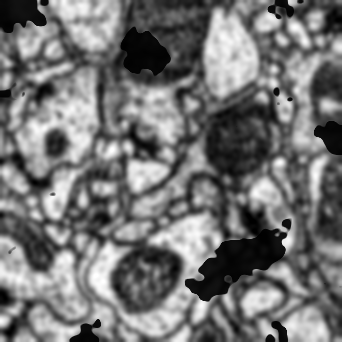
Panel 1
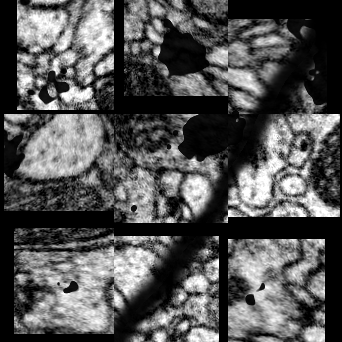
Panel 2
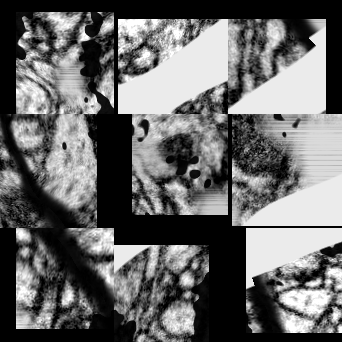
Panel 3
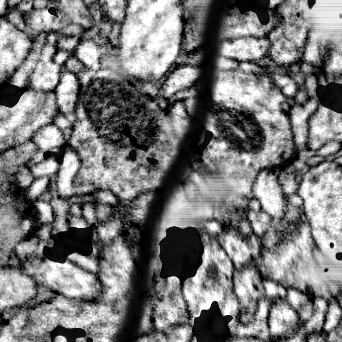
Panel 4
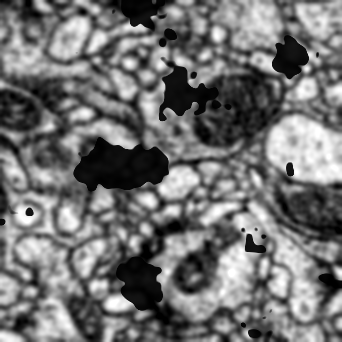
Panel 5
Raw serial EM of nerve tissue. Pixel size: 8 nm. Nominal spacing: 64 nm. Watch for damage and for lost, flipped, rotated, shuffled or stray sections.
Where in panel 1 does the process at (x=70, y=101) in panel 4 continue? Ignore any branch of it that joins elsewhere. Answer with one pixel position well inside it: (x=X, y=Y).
(x=283, y=104)

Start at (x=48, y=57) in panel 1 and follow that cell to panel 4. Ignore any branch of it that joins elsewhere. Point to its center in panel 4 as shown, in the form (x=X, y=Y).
(x=241, y=49)

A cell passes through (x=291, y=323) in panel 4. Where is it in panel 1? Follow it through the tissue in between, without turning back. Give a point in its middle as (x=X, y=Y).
(x=22, y=341)

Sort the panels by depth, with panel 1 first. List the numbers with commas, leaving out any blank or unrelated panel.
1, 3, 2, 5, 4

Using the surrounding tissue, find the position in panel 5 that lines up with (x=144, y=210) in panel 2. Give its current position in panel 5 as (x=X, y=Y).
(x=234, y=192)

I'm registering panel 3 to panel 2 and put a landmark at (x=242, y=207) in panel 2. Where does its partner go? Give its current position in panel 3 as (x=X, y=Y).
(x=42, y=84)

